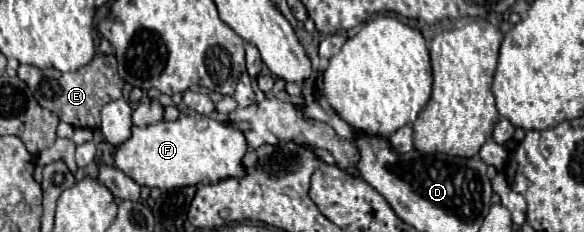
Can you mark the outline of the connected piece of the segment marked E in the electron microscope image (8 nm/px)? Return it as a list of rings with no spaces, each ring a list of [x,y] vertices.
[[[96,54],[90,66],[80,68],[76,72],[66,72],[66,74],[54,68],[42,70],[36,66],[22,64],[18,68],[18,78],[28,84],[28,88],[32,90],[40,106],[58,114],[62,122],[68,122],[78,128],[90,128],[90,130],[100,128],[100,108],[106,102],[122,98],[122,86],[124,86],[124,80],[120,78],[118,68],[116,68],[116,58],[106,56],[106,54]]]

